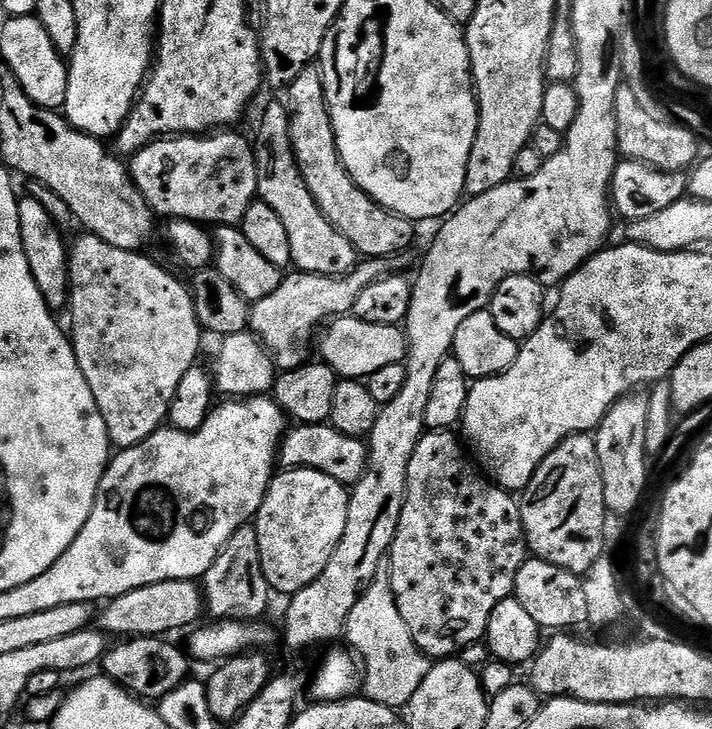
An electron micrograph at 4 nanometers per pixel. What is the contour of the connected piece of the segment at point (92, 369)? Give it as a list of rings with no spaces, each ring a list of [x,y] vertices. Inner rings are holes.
[[[80,234],[76,241],[71,241],[68,249],[68,283],[70,285],[70,313],[72,312],[72,328],[70,327],[70,339],[72,349],[78,358],[78,366],[90,386],[90,394],[94,394],[94,402],[98,402],[98,410],[106,422],[108,431],[108,443],[113,449],[123,450],[138,446],[150,434],[154,434],[167,421],[168,411],[174,402],[174,394],[178,391],[178,385],[182,383],[182,377],[186,370],[197,367],[200,356],[200,336],[202,329],[192,301],[191,291],[176,276],[171,276],[160,264],[155,264],[150,257],[144,256],[143,251],[131,252],[130,250],[118,250],[118,246],[110,246],[110,242],[102,242],[102,238],[91,234]]]

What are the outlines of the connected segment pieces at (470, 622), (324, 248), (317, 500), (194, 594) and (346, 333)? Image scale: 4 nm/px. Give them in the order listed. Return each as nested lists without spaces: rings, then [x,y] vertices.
[[[428,430],[420,437],[418,446],[414,446],[414,454],[410,458],[410,466],[408,467],[408,485],[406,486],[402,514],[398,518],[398,530],[394,534],[394,542],[386,560],[390,570],[390,582],[394,590],[394,598],[398,602],[398,614],[402,614],[402,619],[406,621],[406,627],[410,629],[410,638],[414,638],[414,642],[430,658],[459,657],[465,648],[479,645],[487,637],[490,614],[494,614],[494,606],[498,606],[498,602],[509,599],[515,593],[518,570],[522,570],[524,561],[530,556],[528,539],[524,536],[524,523],[522,522],[517,497],[513,493],[505,492],[499,484],[493,482],[487,475],[482,474],[481,469],[470,459],[465,445],[463,443],[460,445],[456,441],[456,434],[452,430],[443,432]]]
[[[283,103],[268,104],[264,108],[264,117],[260,120],[260,129],[254,136],[254,155],[256,158],[256,169],[258,170],[258,186],[256,194],[274,214],[278,214],[278,219],[282,221],[282,226],[286,229],[286,235],[290,237],[290,254],[292,264],[299,271],[310,274],[326,274],[327,276],[345,276],[355,270],[358,263],[358,253],[354,246],[350,246],[350,238],[346,238],[337,230],[335,226],[318,210],[318,202],[310,194],[306,182],[300,173],[300,167],[296,161],[296,155],[292,149],[292,139],[290,138],[290,118],[288,109]]]
[[[290,468],[273,475],[262,506],[254,517],[262,572],[273,593],[285,592],[285,597],[290,598],[298,590],[310,586],[310,582],[314,582],[314,578],[326,570],[330,554],[334,554],[338,542],[342,542],[342,534],[346,534],[349,495],[349,489],[345,485],[330,478],[330,474],[322,474],[313,468]]]
[[[167,580],[142,586],[138,590],[130,590],[126,594],[107,601],[101,608],[104,609],[101,612],[99,609],[98,627],[109,637],[158,636],[164,638],[172,634],[168,632],[176,632],[179,628],[191,629],[197,623],[195,620],[199,618],[200,611],[202,614],[206,607],[201,585],[197,581]]]
[[[349,314],[333,319],[323,332],[324,337],[321,340],[319,337],[318,340],[319,359],[329,364],[337,377],[345,380],[367,381],[368,376],[374,374],[374,370],[382,370],[382,366],[402,364],[408,357],[408,338],[403,327],[395,324],[378,326],[378,322],[362,322],[357,316]]]

